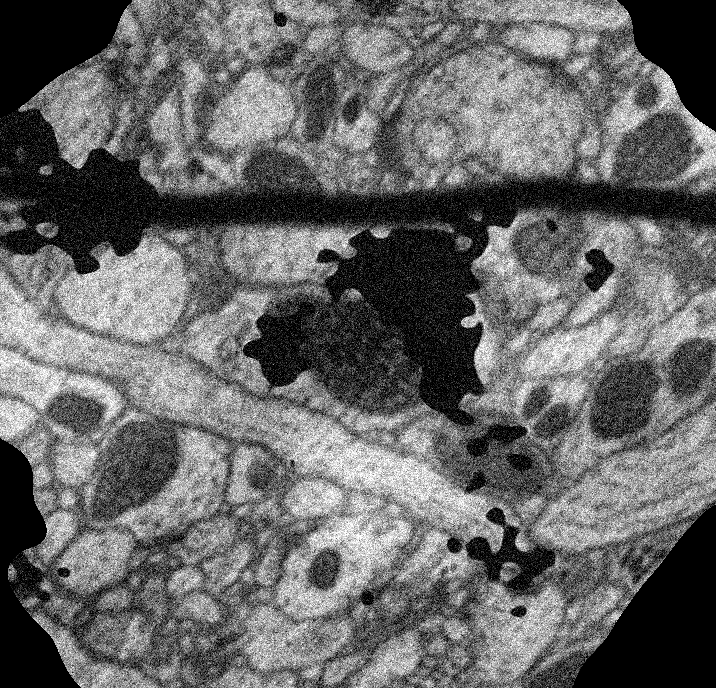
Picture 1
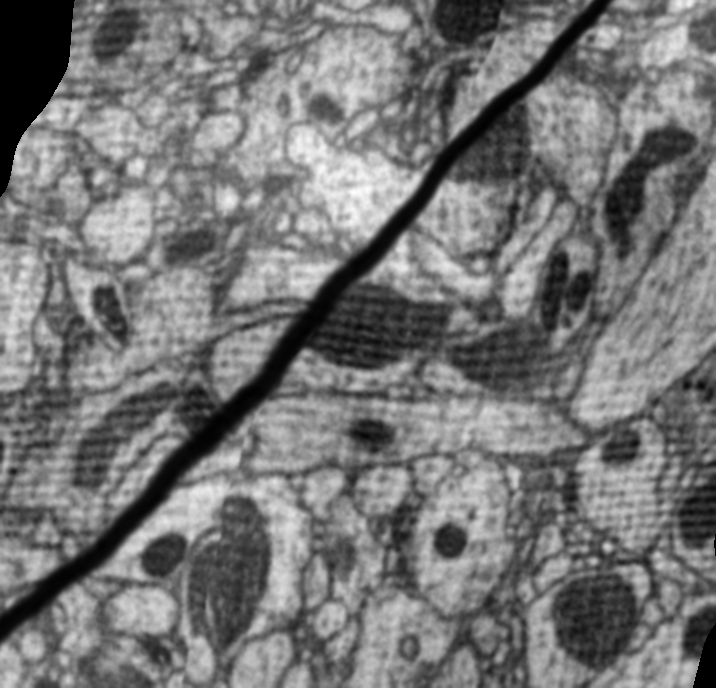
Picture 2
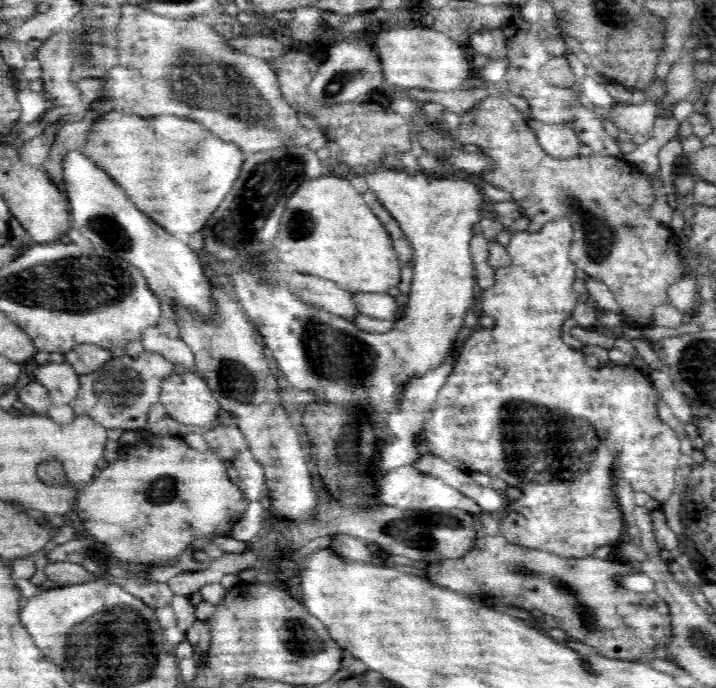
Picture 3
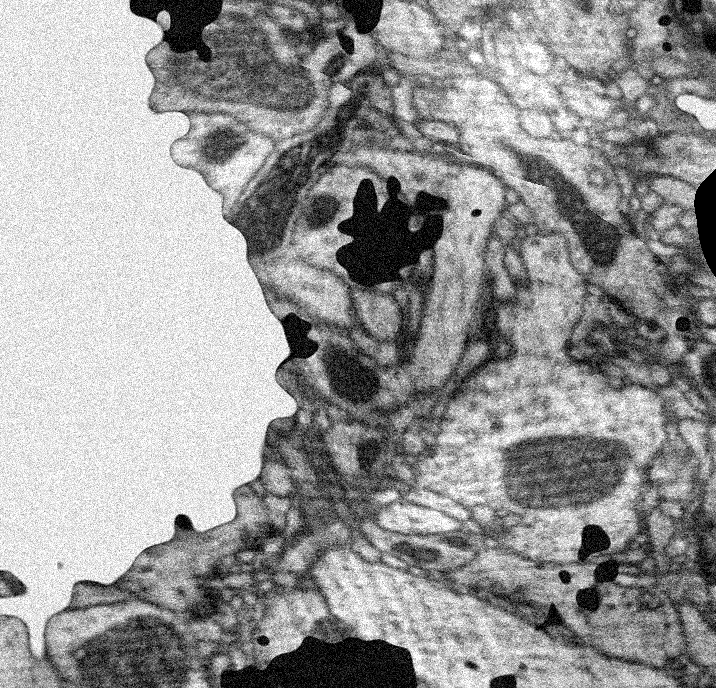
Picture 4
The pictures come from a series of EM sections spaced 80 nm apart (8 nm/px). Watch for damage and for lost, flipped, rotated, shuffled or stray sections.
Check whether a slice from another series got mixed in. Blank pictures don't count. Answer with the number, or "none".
none

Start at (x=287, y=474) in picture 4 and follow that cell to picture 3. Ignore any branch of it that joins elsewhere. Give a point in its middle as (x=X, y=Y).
(x=253, y=476)

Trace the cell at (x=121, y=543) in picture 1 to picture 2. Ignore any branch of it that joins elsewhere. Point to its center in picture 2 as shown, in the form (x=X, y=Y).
(x=254, y=679)

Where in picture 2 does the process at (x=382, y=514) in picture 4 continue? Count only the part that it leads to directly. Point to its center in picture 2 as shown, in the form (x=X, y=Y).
(x=518, y=290)

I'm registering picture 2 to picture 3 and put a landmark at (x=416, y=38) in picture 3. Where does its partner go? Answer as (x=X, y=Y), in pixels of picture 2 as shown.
(x=84, y=238)

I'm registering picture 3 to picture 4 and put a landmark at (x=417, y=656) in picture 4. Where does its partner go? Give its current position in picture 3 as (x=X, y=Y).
(x=406, y=660)

